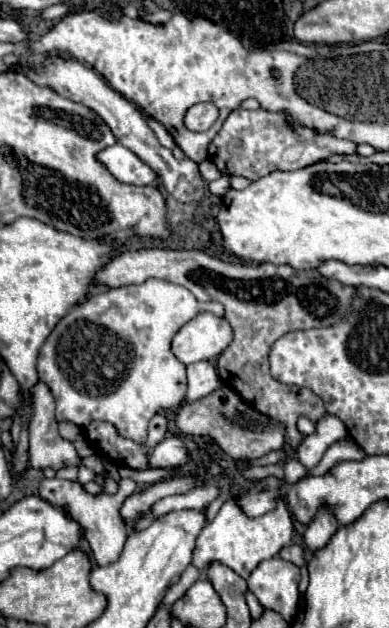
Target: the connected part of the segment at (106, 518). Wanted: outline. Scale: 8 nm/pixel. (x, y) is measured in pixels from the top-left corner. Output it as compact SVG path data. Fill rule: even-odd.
M44 478L40 482L40 496L46 502L50 502L52 506L68 508L68 516L82 526L84 538L88 540L98 566L106 566L110 562L116 562L120 552L122 552L122 546L124 546L124 540L126 540L126 524L120 516L120 508L124 504L124 500L134 490L136 490L136 482L132 478L122 478L116 494L98 494L98 496L86 492L80 482L72 482L72 480Z

